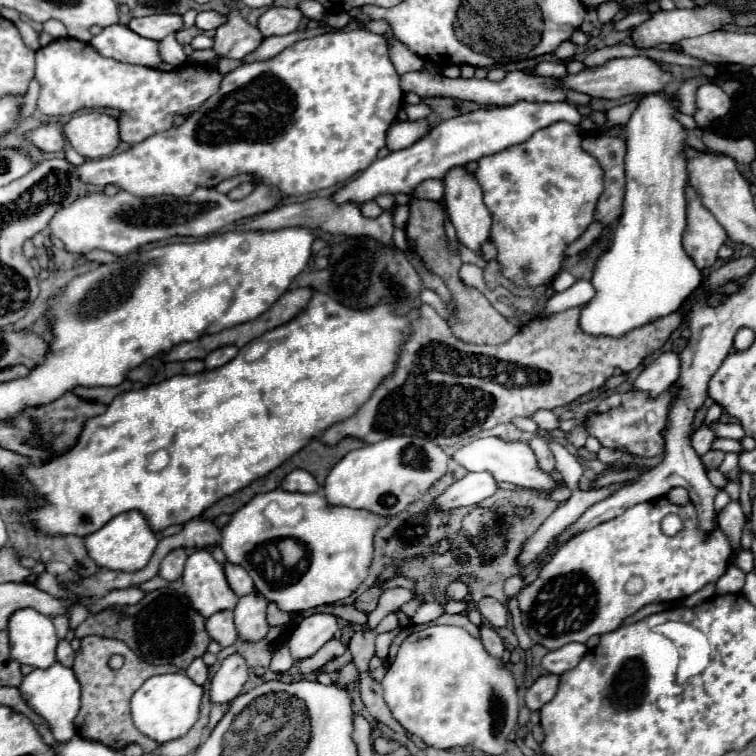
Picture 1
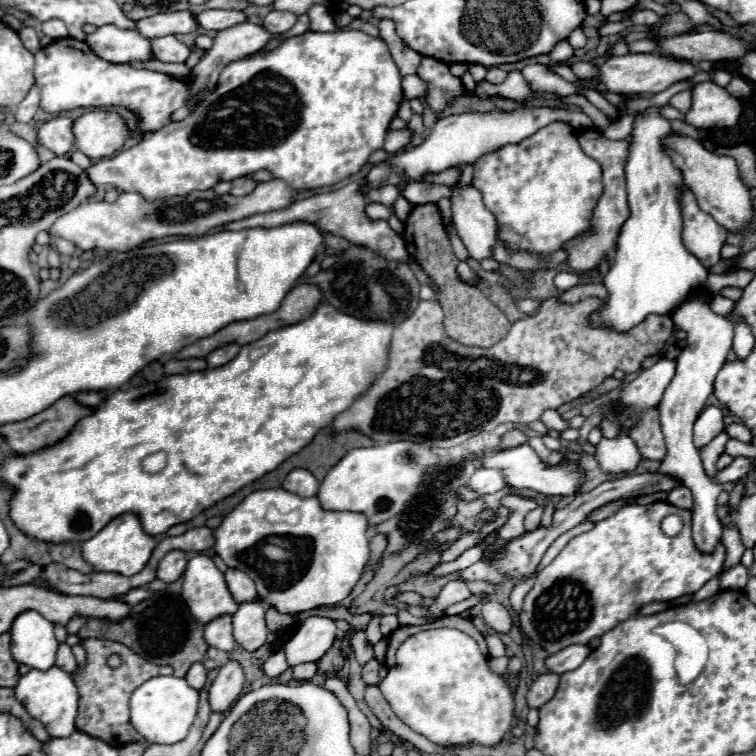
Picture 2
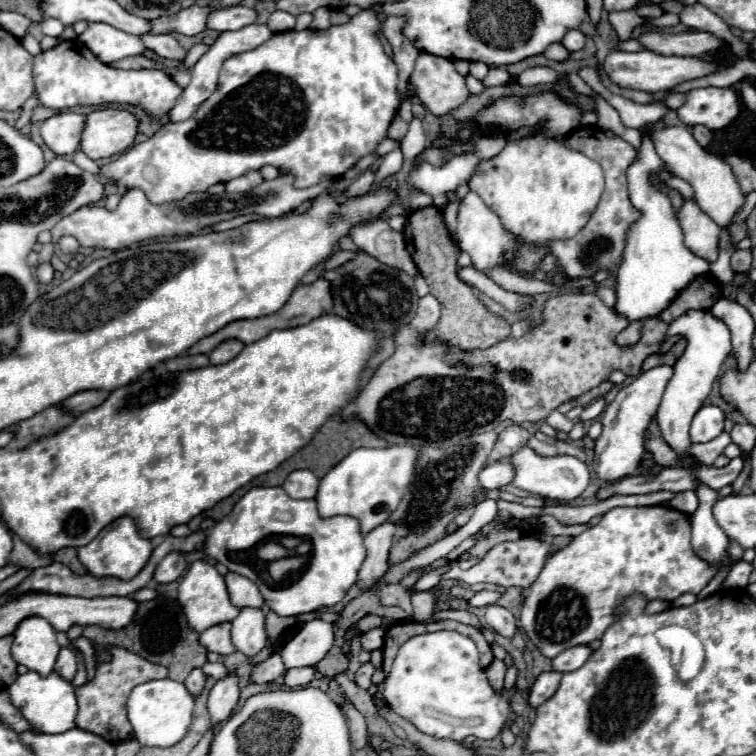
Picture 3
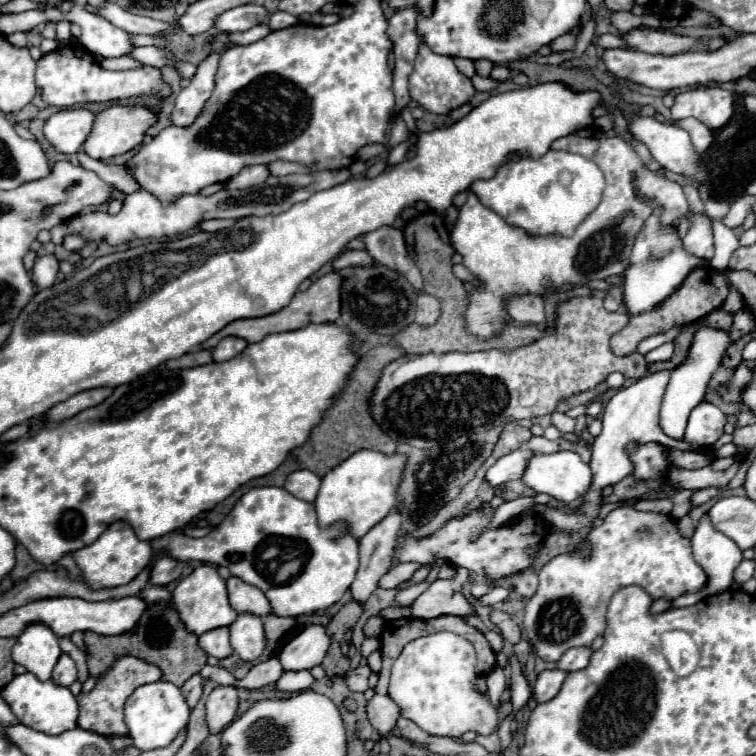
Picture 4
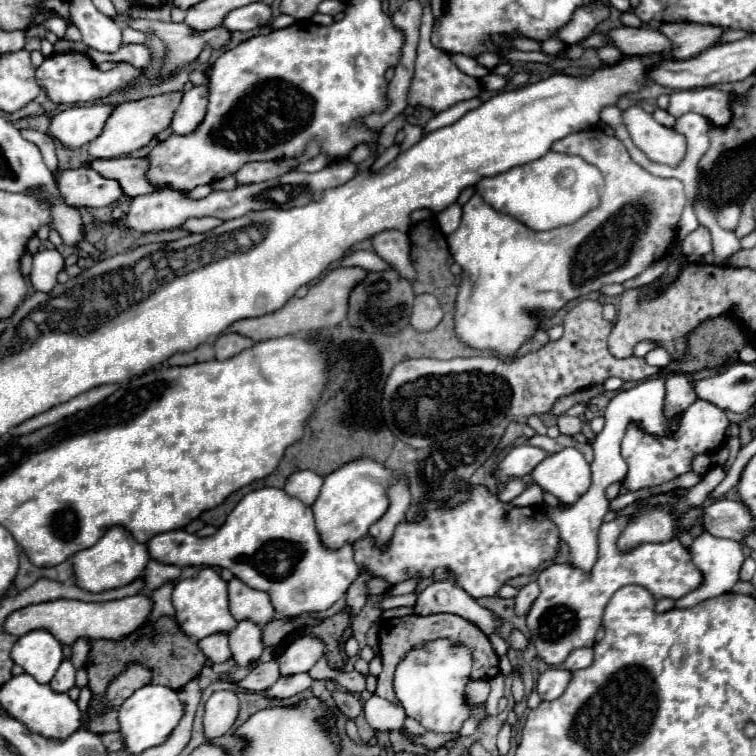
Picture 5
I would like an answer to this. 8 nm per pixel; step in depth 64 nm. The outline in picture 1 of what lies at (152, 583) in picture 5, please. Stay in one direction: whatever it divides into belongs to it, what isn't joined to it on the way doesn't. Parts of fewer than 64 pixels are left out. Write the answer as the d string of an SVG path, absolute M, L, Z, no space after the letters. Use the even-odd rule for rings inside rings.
M176 548L172 550L160 564L160 576L164 580L178 580L182 576L182 570L184 570L184 564L186 564L186 552L184 548Z

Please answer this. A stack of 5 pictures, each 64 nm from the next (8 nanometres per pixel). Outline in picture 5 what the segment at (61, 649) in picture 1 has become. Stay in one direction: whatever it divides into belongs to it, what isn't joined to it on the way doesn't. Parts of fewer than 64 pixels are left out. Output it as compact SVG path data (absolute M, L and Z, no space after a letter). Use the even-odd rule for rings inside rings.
M62 660L62 664L58 666L54 678L50 680L52 684L52 690L56 692L68 692L72 686L74 686L74 676L76 676L76 668L70 660Z

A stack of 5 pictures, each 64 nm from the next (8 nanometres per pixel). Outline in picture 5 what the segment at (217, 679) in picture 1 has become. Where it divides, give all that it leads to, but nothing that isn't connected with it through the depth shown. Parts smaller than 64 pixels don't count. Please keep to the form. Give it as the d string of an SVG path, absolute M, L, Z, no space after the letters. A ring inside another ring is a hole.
M232 690L214 692L206 702L204 734L206 738L224 736L238 716L238 696Z

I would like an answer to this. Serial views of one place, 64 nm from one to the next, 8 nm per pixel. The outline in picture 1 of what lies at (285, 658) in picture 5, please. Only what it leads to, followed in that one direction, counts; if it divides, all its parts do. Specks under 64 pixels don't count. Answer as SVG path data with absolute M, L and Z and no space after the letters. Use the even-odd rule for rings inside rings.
M312 614L304 618L288 640L294 660L304 660L316 654L330 638L334 638L336 630L336 616L332 614Z

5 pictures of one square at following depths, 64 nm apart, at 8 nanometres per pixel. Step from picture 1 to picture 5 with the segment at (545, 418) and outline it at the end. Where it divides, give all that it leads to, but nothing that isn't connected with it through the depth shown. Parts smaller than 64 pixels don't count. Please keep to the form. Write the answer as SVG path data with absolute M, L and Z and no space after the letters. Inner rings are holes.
M566 414L556 416L556 426L560 428L562 434L568 434L568 436L578 434L578 432L582 430L582 422L580 422L580 418L572 418L572 416L566 416Z

